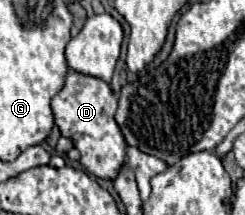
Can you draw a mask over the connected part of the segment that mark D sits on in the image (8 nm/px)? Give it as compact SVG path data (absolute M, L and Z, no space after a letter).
M72 70L66 76L62 92L58 92L58 96L54 96L52 100L54 120L62 136L70 138L74 146L80 150L80 164L86 168L86 172L102 180L114 180L126 162L126 140L114 120L116 108L118 102L104 80Z

